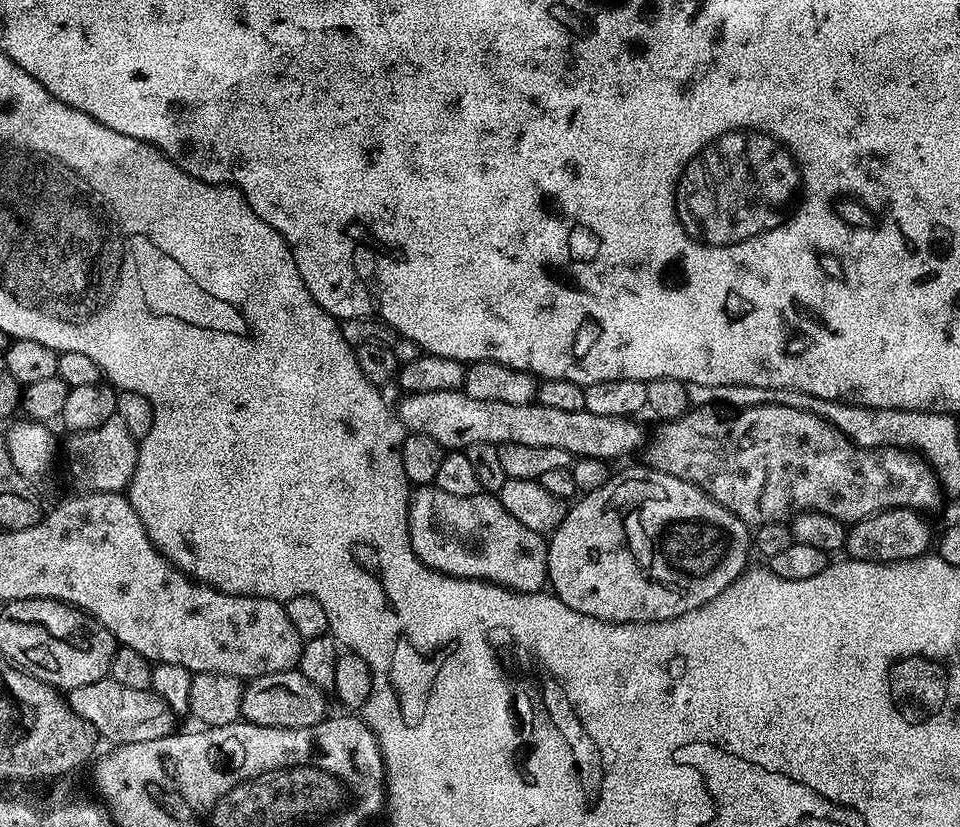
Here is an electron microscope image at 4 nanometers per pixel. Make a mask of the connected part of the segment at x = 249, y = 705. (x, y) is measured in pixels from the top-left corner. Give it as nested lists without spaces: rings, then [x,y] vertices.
[[[299,670],[275,672],[247,681],[241,715],[250,724],[263,728],[309,728],[318,726],[329,715],[326,693],[314,686]]]

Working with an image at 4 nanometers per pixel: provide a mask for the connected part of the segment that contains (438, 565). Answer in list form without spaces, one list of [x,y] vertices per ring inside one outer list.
[[[435,486],[419,487],[408,501],[408,537],[420,561],[446,576],[486,580],[514,592],[541,591],[548,579],[545,537],[526,530],[492,494],[458,498]]]

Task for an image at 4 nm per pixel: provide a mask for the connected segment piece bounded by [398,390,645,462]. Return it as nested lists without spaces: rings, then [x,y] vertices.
[[[464,391],[458,392],[416,392],[403,397],[398,415],[408,432],[421,432],[434,442],[438,442],[445,450],[463,450],[474,442],[490,442],[494,445],[521,444],[522,446],[558,446],[558,450],[566,450],[573,458],[585,456],[615,462],[619,456],[628,456],[643,449],[644,428],[632,418],[622,416],[599,416],[570,410],[553,410],[550,406],[538,403],[511,404],[510,402],[482,402],[478,398],[470,398]]]

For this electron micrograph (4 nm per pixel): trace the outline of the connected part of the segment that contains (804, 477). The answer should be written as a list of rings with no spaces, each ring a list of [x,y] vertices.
[[[769,404],[754,405],[752,408],[744,408],[737,411],[736,416],[719,416],[715,407],[693,407],[682,418],[677,420],[669,420],[661,423],[660,436],[658,442],[652,449],[649,447],[648,460],[649,465],[655,466],[659,472],[665,472],[671,476],[677,476],[683,480],[690,480],[693,484],[707,492],[709,496],[715,497],[720,504],[726,506],[730,511],[735,513],[740,520],[749,526],[759,526],[769,524],[770,522],[778,522],[779,520],[787,521],[796,515],[797,512],[821,512],[822,514],[830,514],[830,518],[838,518],[846,526],[857,524],[859,520],[863,520],[866,515],[864,509],[864,500],[869,504],[869,509],[883,510],[885,508],[914,508],[917,510],[925,510],[924,508],[936,508],[940,504],[940,496],[942,497],[942,489],[939,481],[936,479],[935,473],[932,471],[928,462],[919,455],[913,454],[911,451],[903,448],[860,448],[848,439],[846,434],[842,434],[828,420],[818,418],[814,414],[810,414],[806,410],[790,410],[790,406],[770,406]]]

